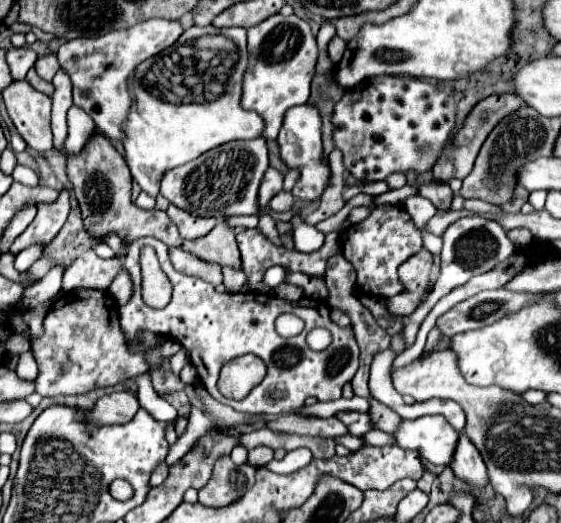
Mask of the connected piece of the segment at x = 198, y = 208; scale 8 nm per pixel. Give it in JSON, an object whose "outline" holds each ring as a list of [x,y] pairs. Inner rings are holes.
{"outline":[[[265,139],[229,141],[205,155],[167,171],[161,179],[161,195],[169,203],[199,217],[231,217],[231,215],[259,215],[257,187],[269,167]]]}

